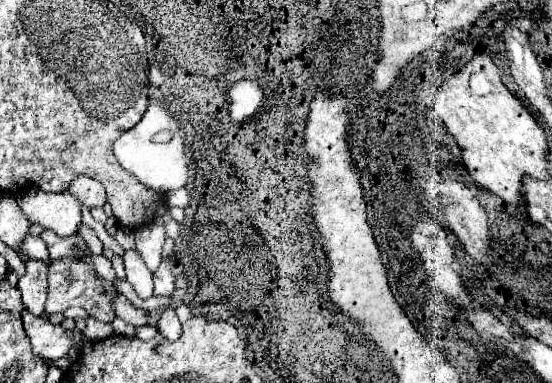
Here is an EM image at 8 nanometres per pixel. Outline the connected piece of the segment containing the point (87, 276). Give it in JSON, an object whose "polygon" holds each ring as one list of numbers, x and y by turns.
{"polygon":[[52,261,48,265,48,301,46,301,46,313,64,313,68,307,84,307,88,311,88,315,92,315,98,321,104,323,112,323,112,319,116,317,114,313,114,295,116,295,116,285,102,279,94,267,90,267,84,261]]}

